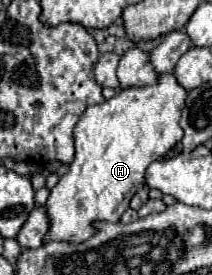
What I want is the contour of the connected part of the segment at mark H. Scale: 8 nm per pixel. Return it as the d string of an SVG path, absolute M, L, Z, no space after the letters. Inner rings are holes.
M162 73L154 85L124 87L116 93L116 97L86 109L74 133L76 157L70 163L68 173L60 177L58 185L50 191L46 201L50 229L44 241L86 241L94 233L90 227L92 221L120 221L120 215L128 209L132 195L144 187L144 169L152 161L164 157L182 139L182 127L178 121L186 103L186 95L186 89L176 81L172 73Z

